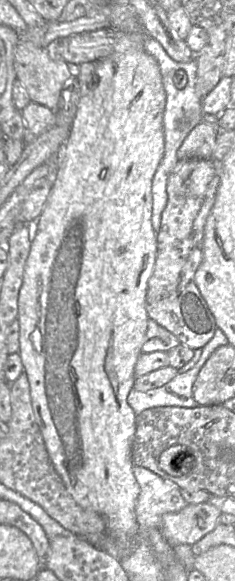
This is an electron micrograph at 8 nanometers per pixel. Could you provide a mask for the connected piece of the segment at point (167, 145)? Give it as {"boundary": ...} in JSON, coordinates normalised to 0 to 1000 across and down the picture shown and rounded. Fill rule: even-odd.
{"boundary":[[[617,62],[609,71],[613,86],[651,96],[689,127],[694,148],[706,158],[706,182],[698,189],[698,265],[681,277],[647,310],[647,392],[668,403],[685,391],[689,365],[706,356],[715,334],[711,313],[736,291],[762,279],[753,260],[809,225],[864,207],[860,169],[834,158],[838,110],[817,102],[804,107],[757,107],[732,102],[685,76],[651,64]],[[779,120],[796,131],[796,143],[783,151],[757,153],[736,139],[740,127]]]}

